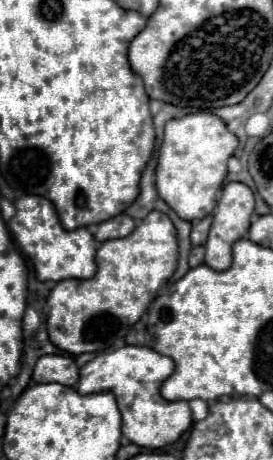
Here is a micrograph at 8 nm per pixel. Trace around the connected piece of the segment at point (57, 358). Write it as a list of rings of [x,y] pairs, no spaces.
[[[44,355],[36,363],[32,379],[34,383],[60,383],[74,387],[78,381],[78,367],[68,355]]]

